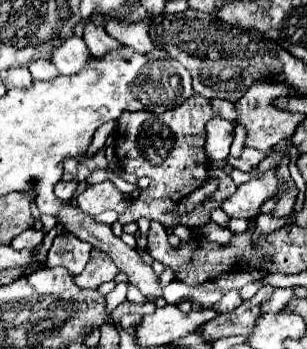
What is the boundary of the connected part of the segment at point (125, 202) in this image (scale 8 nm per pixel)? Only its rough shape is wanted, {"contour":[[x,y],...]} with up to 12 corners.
{"contour":[[113,182],[89,186],[77,204],[91,216],[105,210],[123,214],[133,198]]}

